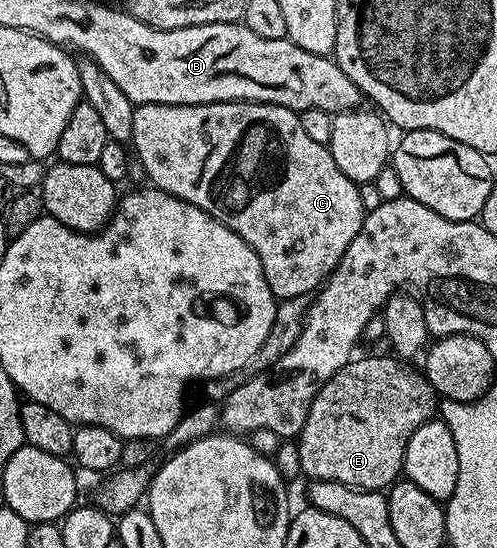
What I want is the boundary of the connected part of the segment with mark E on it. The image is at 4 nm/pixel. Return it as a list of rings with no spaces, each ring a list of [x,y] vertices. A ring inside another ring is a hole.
[[[386,355],[363,356],[360,360],[352,358],[347,361],[344,368],[337,370],[337,374],[333,374],[333,378],[326,380],[319,388],[319,393],[313,398],[313,402],[309,406],[309,414],[305,418],[305,426],[299,431],[297,437],[297,443],[299,443],[299,468],[307,475],[306,479],[308,481],[332,480],[333,482],[341,482],[350,488],[361,488],[364,492],[378,492],[390,489],[391,485],[400,479],[409,438],[413,438],[413,430],[417,430],[417,426],[429,422],[436,415],[437,393],[435,387],[427,381],[427,377],[422,371],[416,370],[414,372],[411,366],[400,362],[394,355]]]

